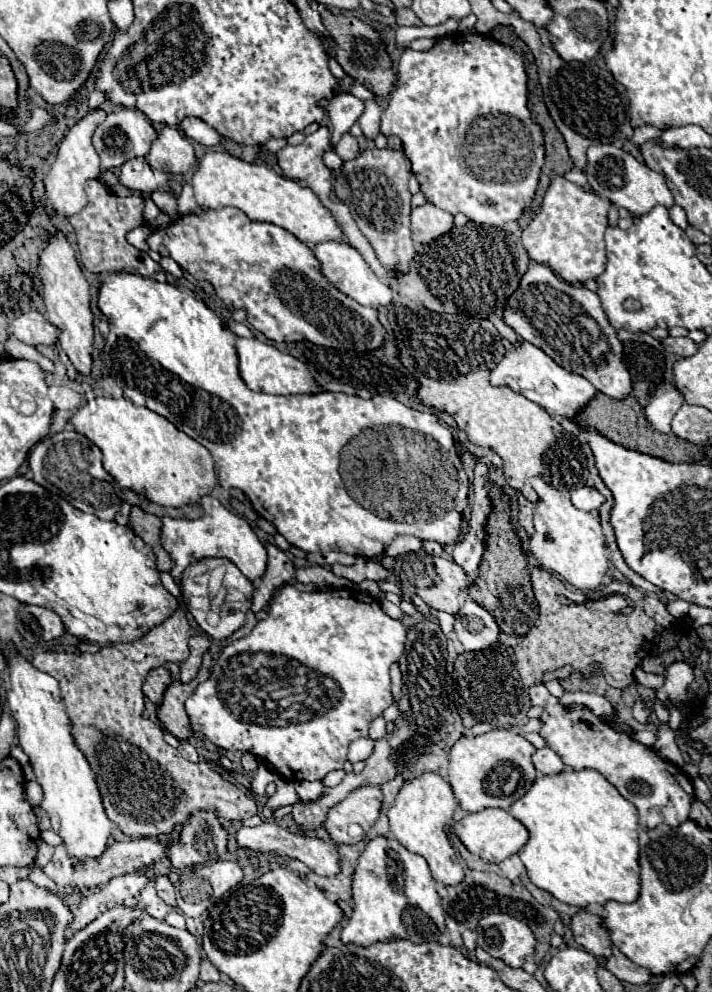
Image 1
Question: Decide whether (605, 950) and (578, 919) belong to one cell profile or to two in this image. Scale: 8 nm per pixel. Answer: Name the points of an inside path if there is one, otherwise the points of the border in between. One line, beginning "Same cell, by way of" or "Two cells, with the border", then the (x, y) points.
Same cell, by way of (588, 936)

